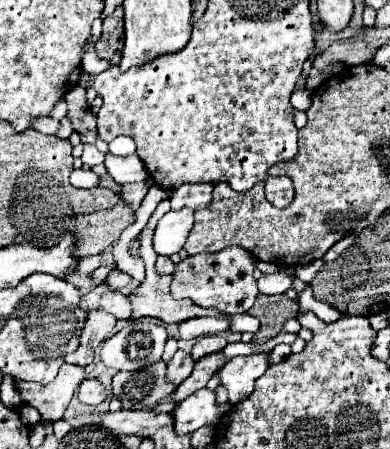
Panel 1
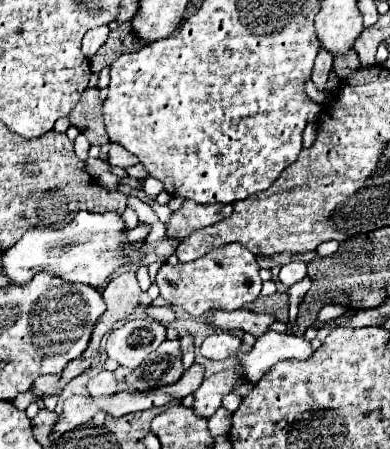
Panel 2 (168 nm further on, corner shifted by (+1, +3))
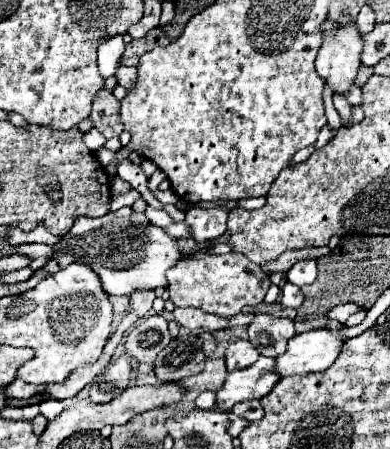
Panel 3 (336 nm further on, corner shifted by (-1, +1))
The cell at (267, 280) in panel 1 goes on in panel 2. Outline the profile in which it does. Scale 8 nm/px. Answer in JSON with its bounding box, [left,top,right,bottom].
[280,262,306,286]

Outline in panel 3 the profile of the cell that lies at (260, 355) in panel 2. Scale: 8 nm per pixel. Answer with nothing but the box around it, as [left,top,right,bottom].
[276,328,348,376]

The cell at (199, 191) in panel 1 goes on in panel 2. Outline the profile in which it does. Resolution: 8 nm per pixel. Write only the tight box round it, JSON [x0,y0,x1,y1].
[168,200,232,238]

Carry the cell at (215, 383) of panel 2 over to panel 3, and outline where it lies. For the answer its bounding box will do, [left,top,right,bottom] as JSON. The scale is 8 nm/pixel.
[216,356,280,410]

